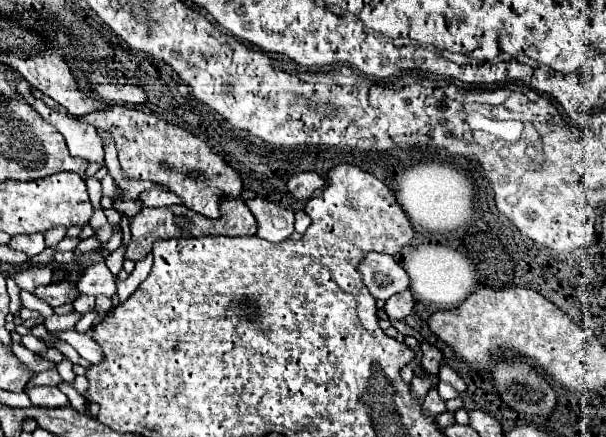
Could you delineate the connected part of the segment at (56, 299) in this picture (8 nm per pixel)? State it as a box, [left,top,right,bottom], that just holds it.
[33,281,77,307]

